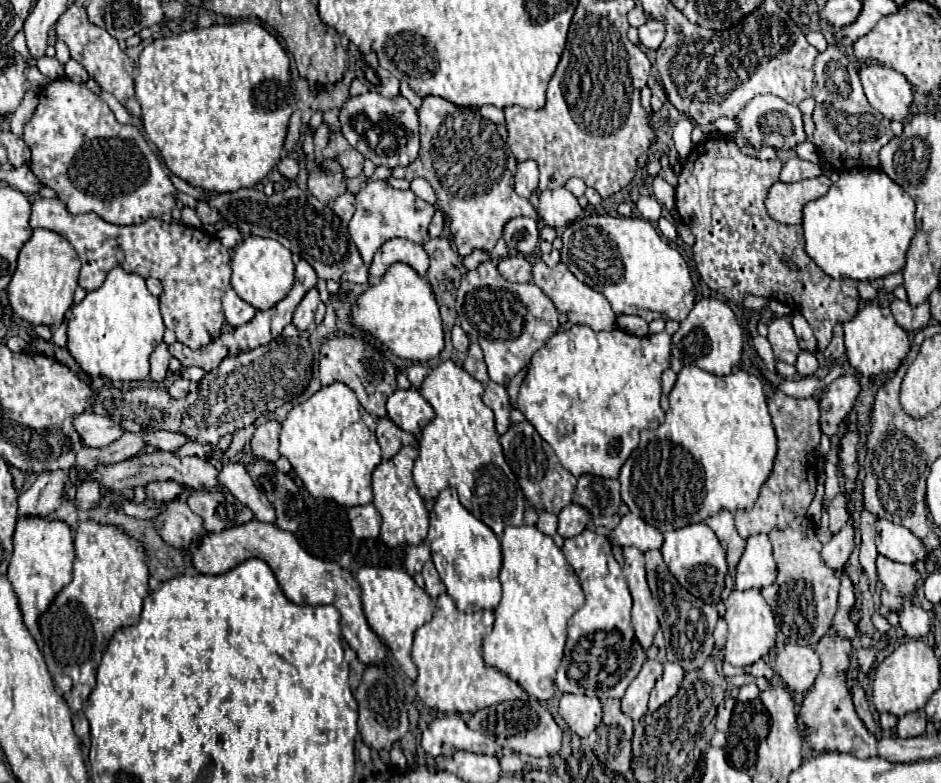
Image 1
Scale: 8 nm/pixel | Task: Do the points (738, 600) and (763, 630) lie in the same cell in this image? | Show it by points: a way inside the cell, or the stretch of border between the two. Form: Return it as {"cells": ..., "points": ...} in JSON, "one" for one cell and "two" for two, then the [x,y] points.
{"cells":"one","points":[[751,617]]}

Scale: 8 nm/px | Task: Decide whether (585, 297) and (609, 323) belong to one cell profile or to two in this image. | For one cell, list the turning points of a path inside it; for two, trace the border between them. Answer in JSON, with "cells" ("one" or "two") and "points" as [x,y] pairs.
{"cells":"one","points":[[596,308]]}

